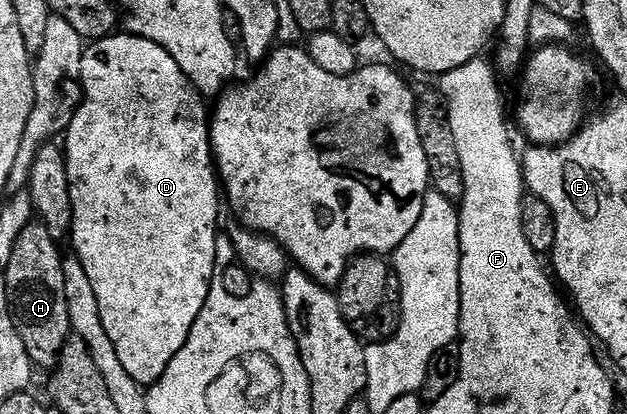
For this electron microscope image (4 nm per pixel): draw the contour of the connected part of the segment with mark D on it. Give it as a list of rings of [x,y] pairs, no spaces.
[[[119,35],[101,37],[98,41],[86,45],[84,59],[82,60],[81,80],[84,96],[81,105],[78,106],[76,115],[72,119],[72,123],[64,130],[64,138],[66,137],[64,152],[66,154],[68,183],[70,184],[70,202],[72,203],[72,223],[70,224],[69,236],[71,238],[74,237],[73,252],[80,259],[84,271],[88,271],[88,279],[92,283],[92,291],[96,291],[96,303],[100,303],[100,319],[104,322],[104,331],[108,331],[108,339],[112,339],[112,347],[116,347],[116,355],[120,355],[120,364],[124,367],[124,371],[128,371],[128,375],[132,375],[132,379],[136,379],[138,385],[149,387],[157,383],[160,375],[164,375],[164,371],[168,371],[168,363],[172,363],[172,359],[176,359],[176,351],[180,351],[180,347],[184,347],[184,343],[188,343],[188,335],[192,331],[192,327],[196,323],[196,319],[208,299],[209,289],[213,283],[214,270],[217,263],[217,237],[220,232],[220,217],[218,221],[220,178],[216,172],[214,154],[210,151],[210,122],[208,120],[207,102],[204,100],[202,94],[195,89],[194,84],[186,78],[184,71],[180,71],[180,63],[176,63],[176,59],[172,59],[172,55],[168,51],[164,51],[164,47],[160,47],[148,39],[133,35],[118,36]]]

